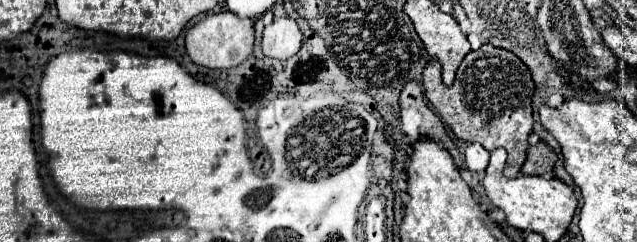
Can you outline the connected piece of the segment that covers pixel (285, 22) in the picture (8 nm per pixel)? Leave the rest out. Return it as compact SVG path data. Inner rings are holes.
M281 17L265 27L261 49L265 57L283 61L293 57L301 49L301 41L303 41L303 35L297 23L289 17Z

